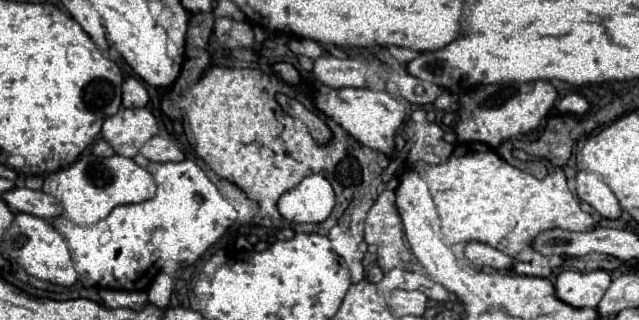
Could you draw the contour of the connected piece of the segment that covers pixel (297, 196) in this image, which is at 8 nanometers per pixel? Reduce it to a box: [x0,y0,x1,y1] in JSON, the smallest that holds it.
[279,176,335,222]

